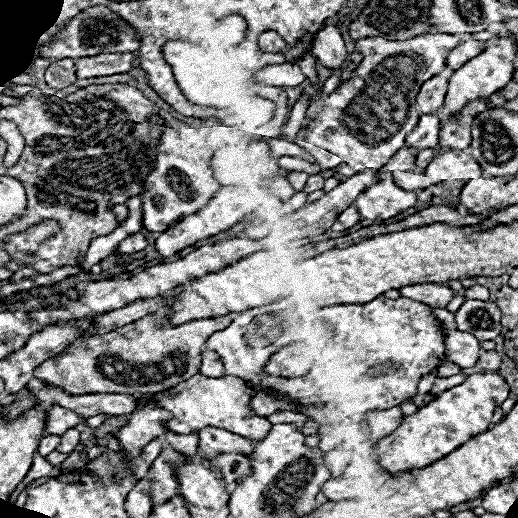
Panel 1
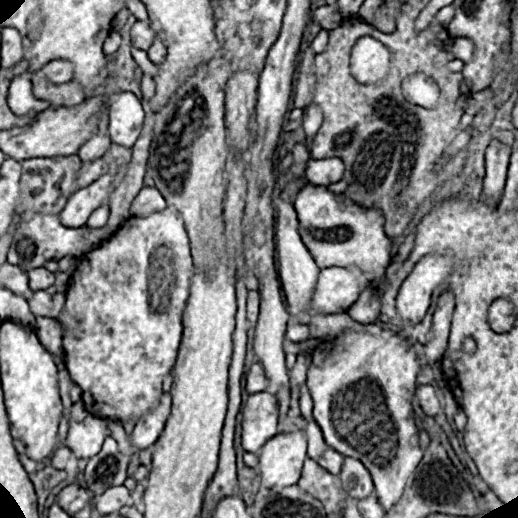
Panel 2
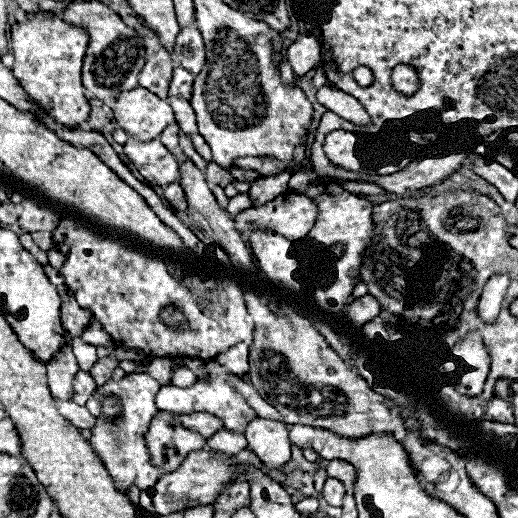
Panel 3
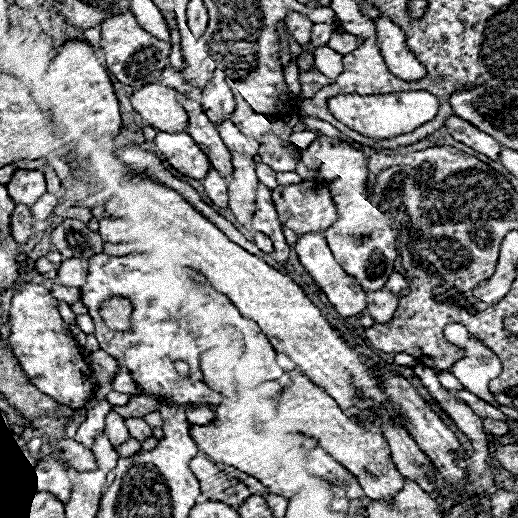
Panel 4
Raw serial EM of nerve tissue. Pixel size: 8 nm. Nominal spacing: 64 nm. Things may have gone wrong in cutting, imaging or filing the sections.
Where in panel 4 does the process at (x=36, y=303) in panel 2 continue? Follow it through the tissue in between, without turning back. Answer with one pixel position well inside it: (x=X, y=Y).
(x=118, y=432)

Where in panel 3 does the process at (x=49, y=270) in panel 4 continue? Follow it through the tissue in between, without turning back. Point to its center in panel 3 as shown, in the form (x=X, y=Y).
(x=6, y=215)

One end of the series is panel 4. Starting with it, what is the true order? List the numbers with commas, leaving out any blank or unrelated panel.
4, 1, 3, 2

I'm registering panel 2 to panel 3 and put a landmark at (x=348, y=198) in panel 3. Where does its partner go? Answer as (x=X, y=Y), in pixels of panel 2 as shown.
(x=383, y=264)

